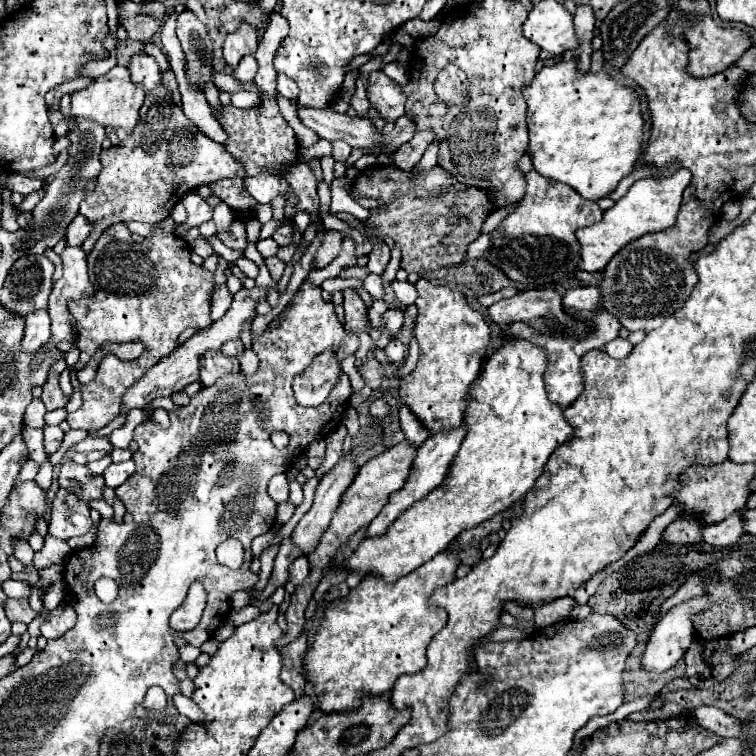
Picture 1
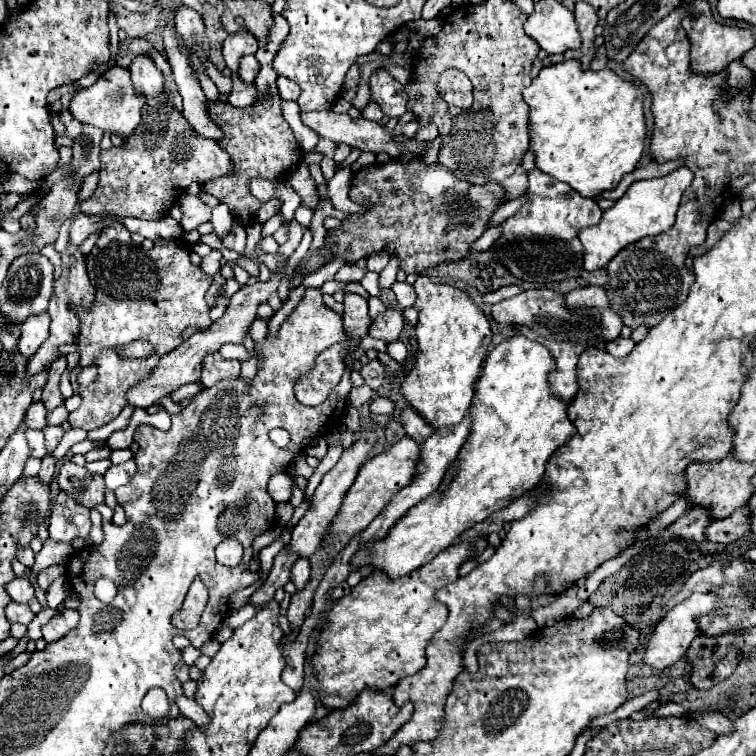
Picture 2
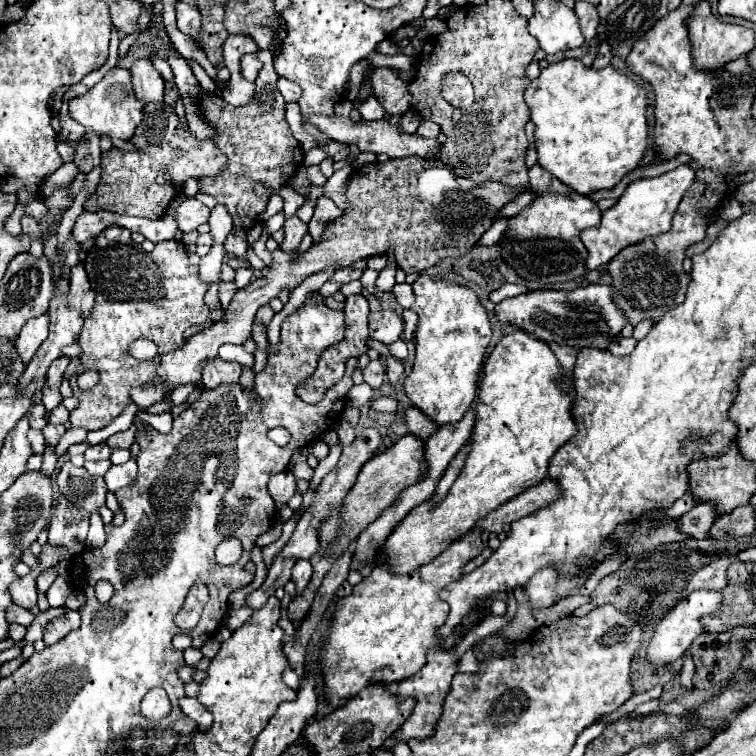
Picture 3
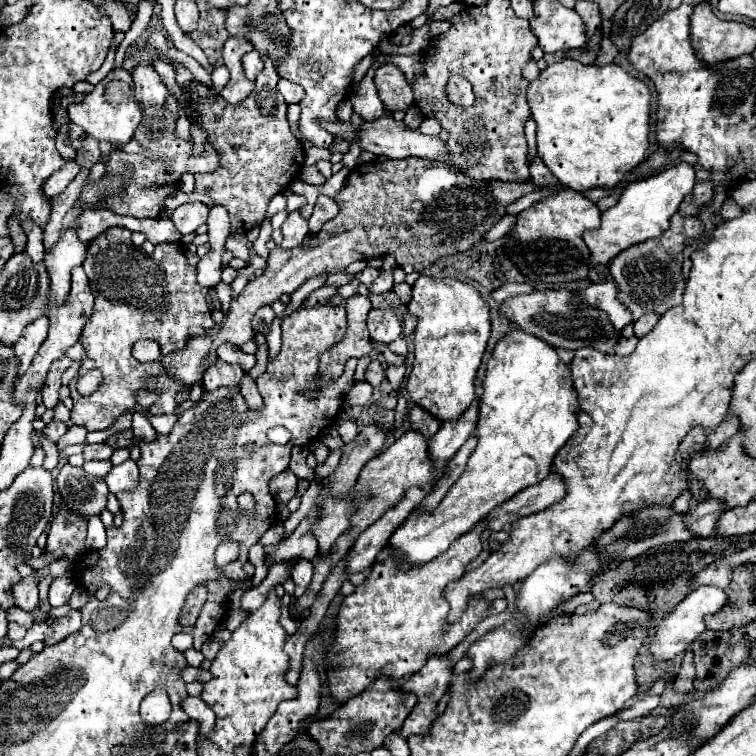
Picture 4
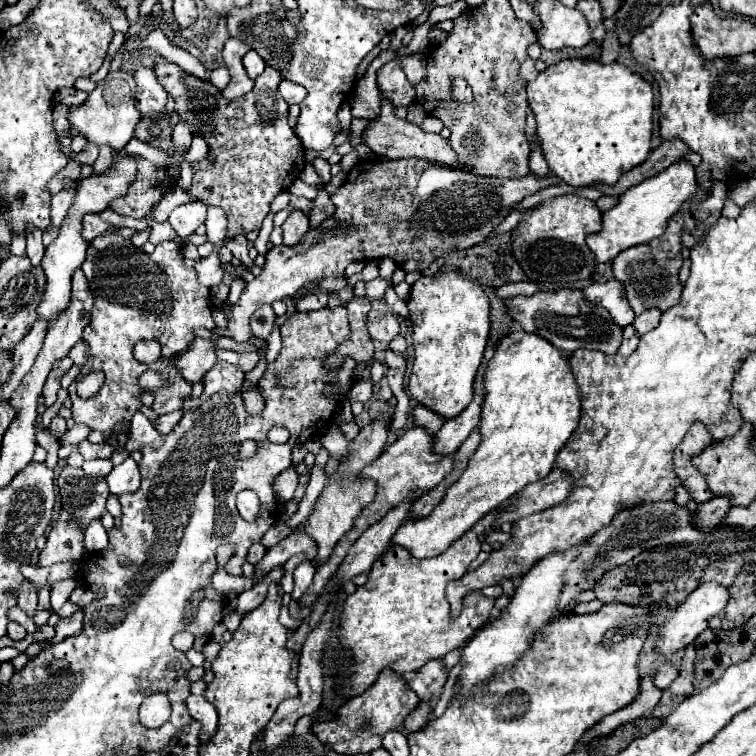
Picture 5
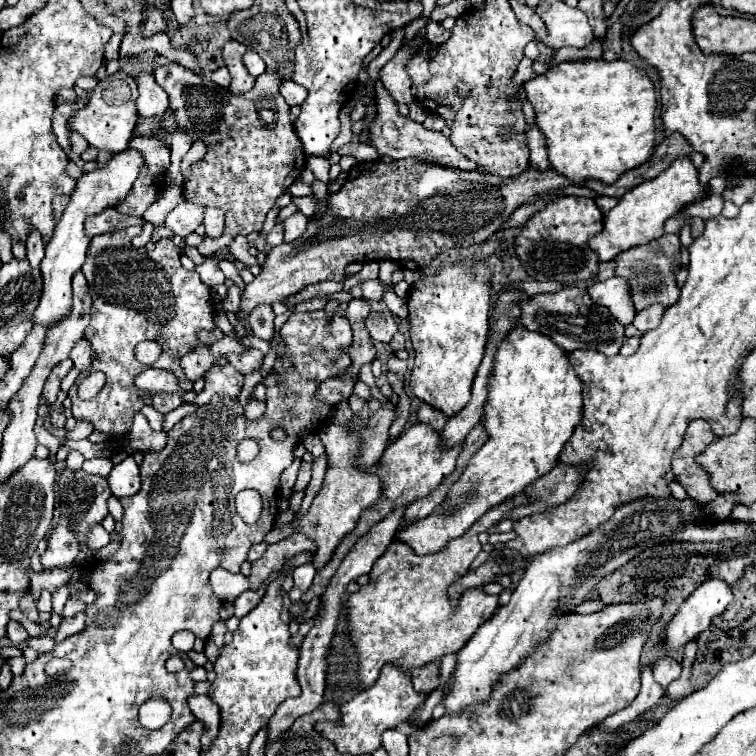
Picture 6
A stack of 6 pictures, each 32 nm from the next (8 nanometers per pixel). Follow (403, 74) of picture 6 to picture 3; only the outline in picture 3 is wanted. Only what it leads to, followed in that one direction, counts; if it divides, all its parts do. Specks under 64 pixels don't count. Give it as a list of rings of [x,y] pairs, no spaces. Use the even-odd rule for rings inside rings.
[[[376,68],[376,72],[372,72],[370,76],[370,82],[374,96],[388,116],[404,114],[408,110],[412,96],[408,92],[408,84],[402,82],[396,72],[392,72],[390,68]]]

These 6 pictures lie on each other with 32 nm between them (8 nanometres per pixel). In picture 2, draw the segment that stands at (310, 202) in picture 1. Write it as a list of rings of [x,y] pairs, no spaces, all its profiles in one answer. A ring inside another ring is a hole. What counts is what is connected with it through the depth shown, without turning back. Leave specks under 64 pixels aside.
[[[300,162],[294,170],[292,176],[288,176],[288,182],[296,190],[296,194],[302,198],[302,206],[316,210],[318,206],[318,194],[316,194],[316,182],[310,176],[310,170],[304,162]]]

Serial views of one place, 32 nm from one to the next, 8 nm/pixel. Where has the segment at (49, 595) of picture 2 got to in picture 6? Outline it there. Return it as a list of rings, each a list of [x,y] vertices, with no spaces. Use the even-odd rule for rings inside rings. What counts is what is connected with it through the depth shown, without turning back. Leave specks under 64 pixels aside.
[[[68,580],[62,588],[58,588],[58,590],[52,594],[52,608],[54,608],[54,612],[56,612],[56,614],[60,614],[60,612],[62,612],[64,602],[70,598],[70,586],[72,586],[72,582]]]

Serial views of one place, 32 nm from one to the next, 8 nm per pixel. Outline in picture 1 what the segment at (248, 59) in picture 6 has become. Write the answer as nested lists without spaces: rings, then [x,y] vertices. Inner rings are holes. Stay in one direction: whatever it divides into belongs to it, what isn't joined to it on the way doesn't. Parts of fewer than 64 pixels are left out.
[[[244,56],[244,58],[240,60],[240,64],[234,68],[232,76],[234,76],[236,80],[240,80],[240,82],[252,82],[256,70],[258,70],[258,64],[256,64],[254,56]]]

